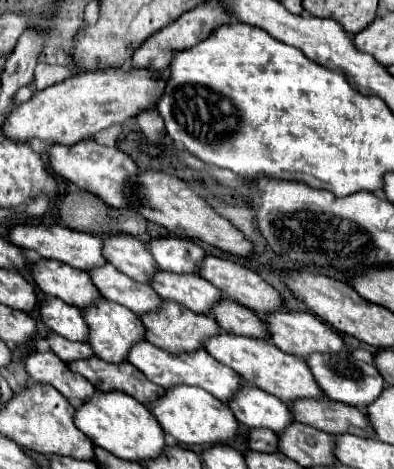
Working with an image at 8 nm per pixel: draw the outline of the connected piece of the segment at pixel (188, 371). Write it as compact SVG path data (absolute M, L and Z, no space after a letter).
M142 341L142 343L136 343L136 347L132 347L128 361L134 367L138 367L152 383L156 383L164 389L178 387L178 385L194 385L194 387L200 387L200 389L212 393L216 399L220 399L224 403L228 403L244 387L244 381L240 379L240 375L234 375L234 371L230 367L212 359L212 355L208 355L204 349L188 353L188 355L172 355L168 351L158 349L156 345L152 345L148 341Z

